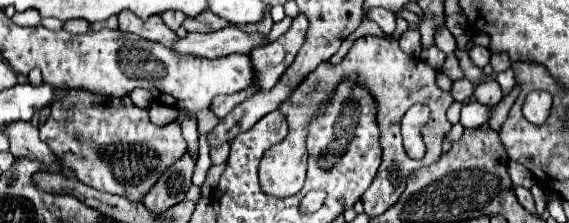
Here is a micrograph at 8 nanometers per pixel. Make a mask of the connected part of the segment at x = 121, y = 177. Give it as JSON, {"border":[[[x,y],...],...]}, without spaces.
{"border":[[[74,91],[74,95],[68,93],[62,101],[56,101],[52,105],[50,119],[44,127],[40,127],[40,139],[52,149],[62,167],[76,175],[78,181],[104,193],[122,195],[130,201],[144,201],[146,193],[152,189],[152,185],[156,185],[162,173],[186,153],[186,141],[178,121],[158,127],[150,121],[148,109],[136,107],[130,97],[100,97],[88,91]]]}

